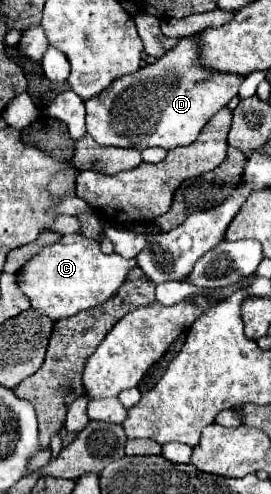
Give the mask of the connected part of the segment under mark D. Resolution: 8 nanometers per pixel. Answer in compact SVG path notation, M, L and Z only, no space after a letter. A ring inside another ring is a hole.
M181 38L175 48L171 48L165 56L161 56L157 62L143 66L139 72L129 74L127 78L117 78L109 88L105 88L101 94L93 96L85 102L87 106L87 134L95 138L101 146L121 146L121 148L133 148L133 146L161 146L165 150L171 150L175 146L187 146L191 144L201 128L207 124L207 120L227 106L227 102L237 96L239 84L243 78L233 74L219 74L201 70L197 66L197 48L191 38Z

